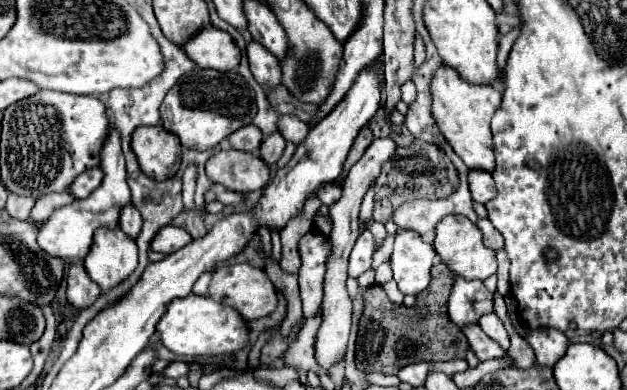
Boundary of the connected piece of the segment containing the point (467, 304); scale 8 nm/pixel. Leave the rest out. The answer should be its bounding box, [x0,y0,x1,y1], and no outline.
[448,280,494,330]

